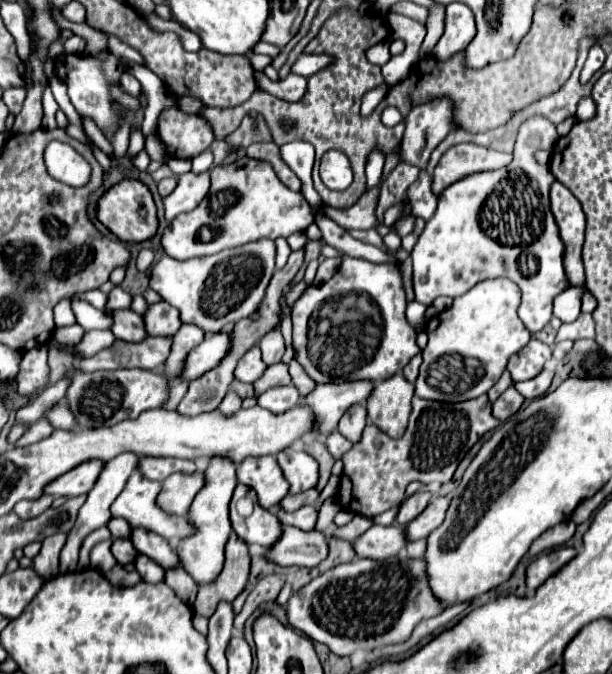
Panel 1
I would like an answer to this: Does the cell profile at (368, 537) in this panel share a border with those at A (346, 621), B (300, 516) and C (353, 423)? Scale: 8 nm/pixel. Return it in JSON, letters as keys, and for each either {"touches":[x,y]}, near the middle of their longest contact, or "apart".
{"A":{"touches":[378,559]},"B":"apart","C":"apart"}

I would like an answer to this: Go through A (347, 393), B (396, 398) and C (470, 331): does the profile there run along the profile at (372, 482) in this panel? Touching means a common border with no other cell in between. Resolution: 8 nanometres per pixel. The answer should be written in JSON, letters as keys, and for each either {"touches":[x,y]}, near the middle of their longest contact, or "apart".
{"A":"apart","B":{"touches":[404,431]},"C":{"touches":[448,401]}}

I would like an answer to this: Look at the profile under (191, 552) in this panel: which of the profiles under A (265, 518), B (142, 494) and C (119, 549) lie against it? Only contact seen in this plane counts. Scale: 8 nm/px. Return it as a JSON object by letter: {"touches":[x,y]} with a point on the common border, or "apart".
{"A":{"touches":[228,508]},"B":{"touches":[192,528]},"C":"apart"}

